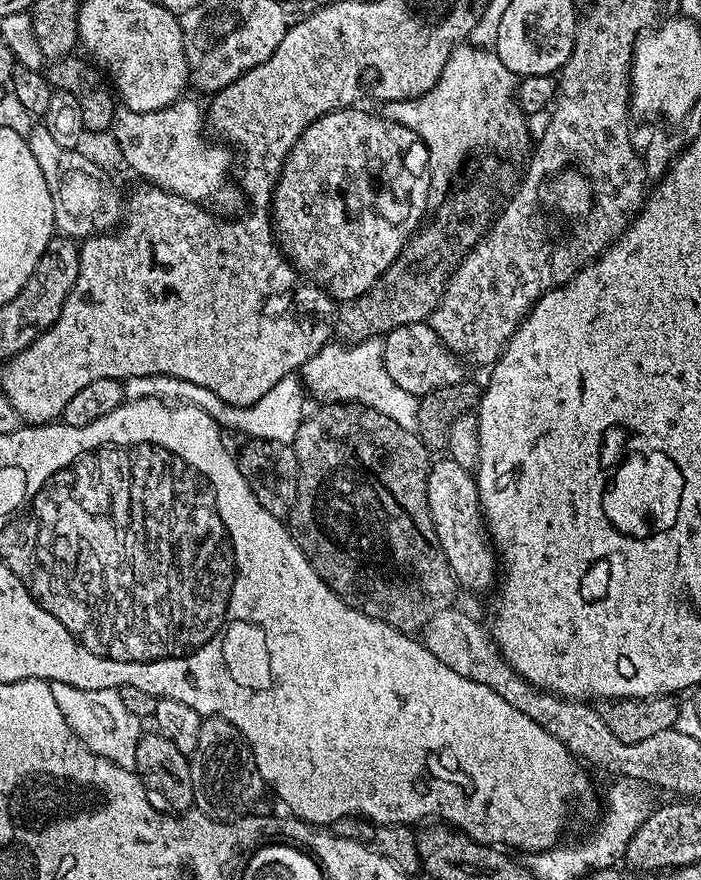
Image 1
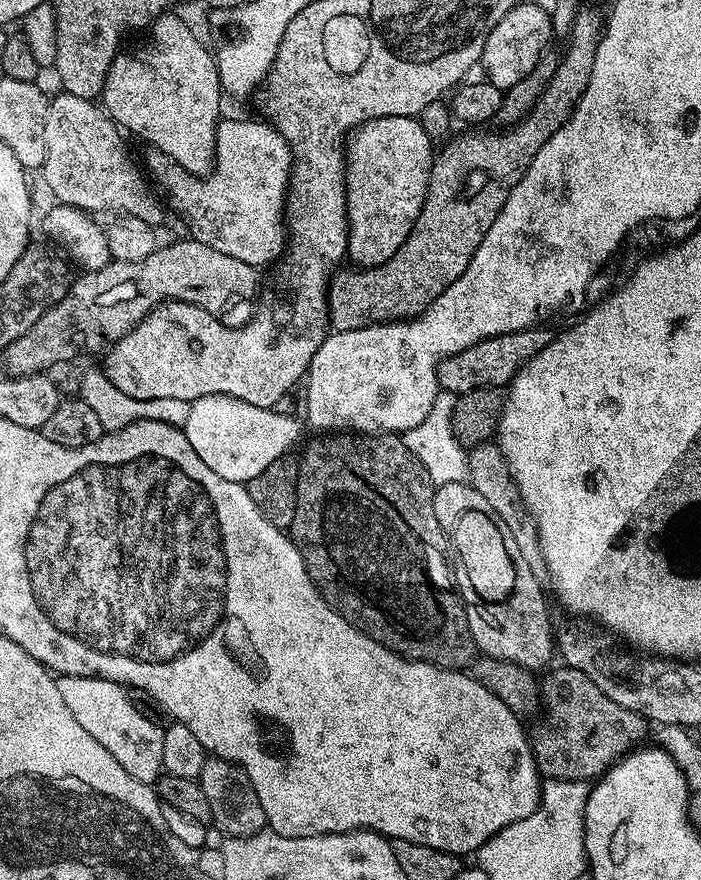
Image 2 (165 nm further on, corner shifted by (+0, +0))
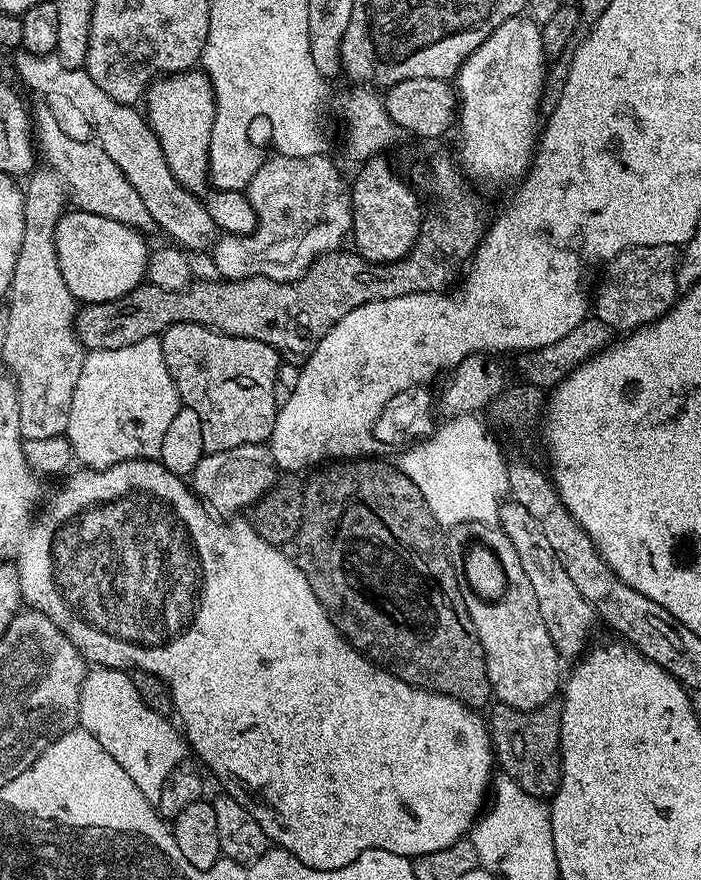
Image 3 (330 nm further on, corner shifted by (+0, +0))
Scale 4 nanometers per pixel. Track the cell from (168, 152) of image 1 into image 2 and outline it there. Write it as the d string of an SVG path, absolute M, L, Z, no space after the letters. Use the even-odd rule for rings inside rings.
M228 118L221 119L216 126L216 163L211 172L207 176L201 178L199 176L189 176L188 171L182 166L178 166L166 154L157 152L155 150L149 151L148 168L152 171L150 173L151 179L157 184L160 183L159 191L165 192L168 195L168 200L172 203L172 208L178 215L184 219L184 224L188 227L187 235L198 242L206 242L206 246L214 246L214 250L220 251L222 254L230 254L230 258L238 258L241 262L247 264L254 264L263 266L268 264L271 260L276 261L281 257L281 254L286 248L286 201L288 198L288 175L292 172L292 152L288 148L288 143L282 138L282 134L278 134L278 130L272 127L267 122L256 120L228 120Z

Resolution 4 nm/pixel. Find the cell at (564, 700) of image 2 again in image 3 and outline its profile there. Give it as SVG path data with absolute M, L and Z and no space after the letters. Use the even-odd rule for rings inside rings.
M502 703L495 705L496 709L490 716L490 731L492 733L492 746L494 749L494 760L502 767L503 775L508 776L526 794L539 796L541 798L551 798L560 789L560 714L555 707L545 706L536 708L532 712L523 712L517 708L511 708Z

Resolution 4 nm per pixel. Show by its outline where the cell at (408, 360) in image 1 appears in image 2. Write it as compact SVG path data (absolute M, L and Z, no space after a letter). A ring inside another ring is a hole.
M533 326L526 330L486 338L453 356L447 356L436 371L441 389L452 393L456 398L465 396L470 390L478 390L479 388L503 389L511 384L512 379L519 374L525 364L531 362L534 354L541 352L552 341L553 329L544 327Z

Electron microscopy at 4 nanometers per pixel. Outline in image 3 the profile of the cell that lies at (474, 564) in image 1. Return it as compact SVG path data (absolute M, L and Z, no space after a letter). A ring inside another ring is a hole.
M483 520L461 524L453 532L450 548L455 553L466 610L482 642L492 696L523 712L551 705L562 688L562 658L538 614L538 598L534 598L514 545L499 526Z

